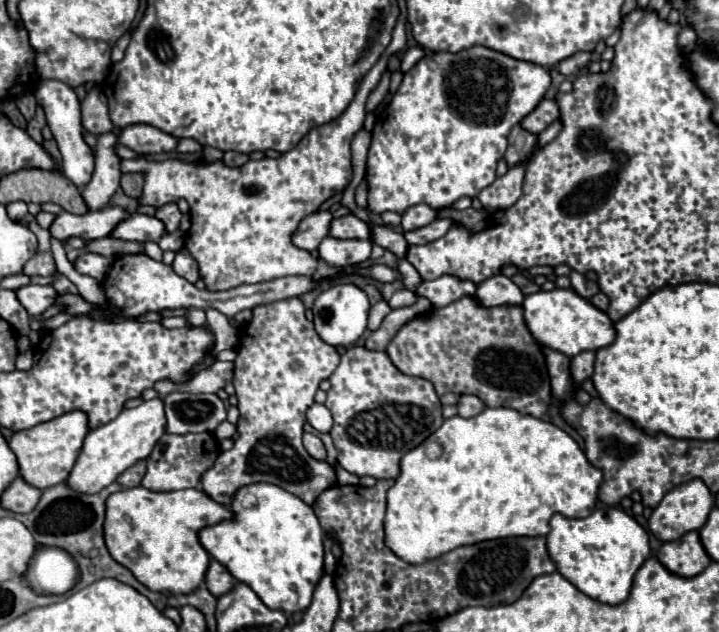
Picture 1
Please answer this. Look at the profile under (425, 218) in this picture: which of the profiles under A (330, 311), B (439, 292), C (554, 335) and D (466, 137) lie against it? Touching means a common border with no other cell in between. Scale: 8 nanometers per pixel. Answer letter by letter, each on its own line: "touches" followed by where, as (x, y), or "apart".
A: apart
B: apart
C: apart
D: touches (419, 204)

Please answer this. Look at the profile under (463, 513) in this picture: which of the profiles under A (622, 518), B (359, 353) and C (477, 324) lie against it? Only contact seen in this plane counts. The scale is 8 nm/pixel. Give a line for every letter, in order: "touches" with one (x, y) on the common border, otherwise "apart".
A: touches (565, 516)
B: touches (416, 446)
C: touches (514, 410)

